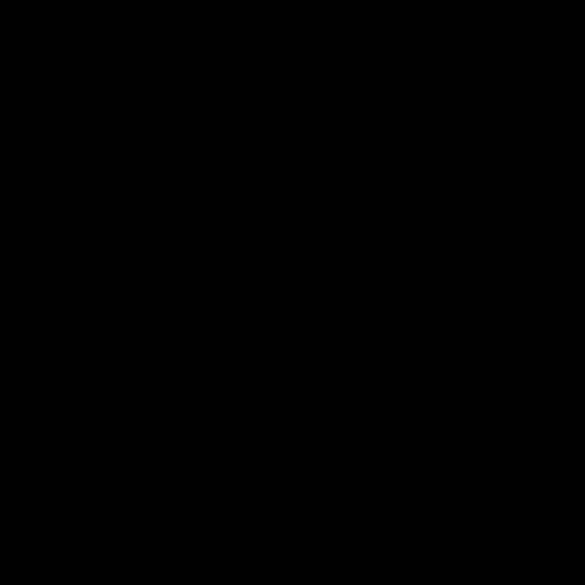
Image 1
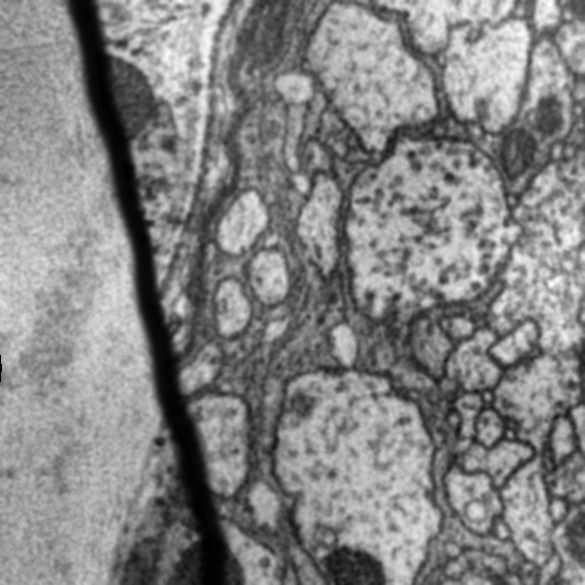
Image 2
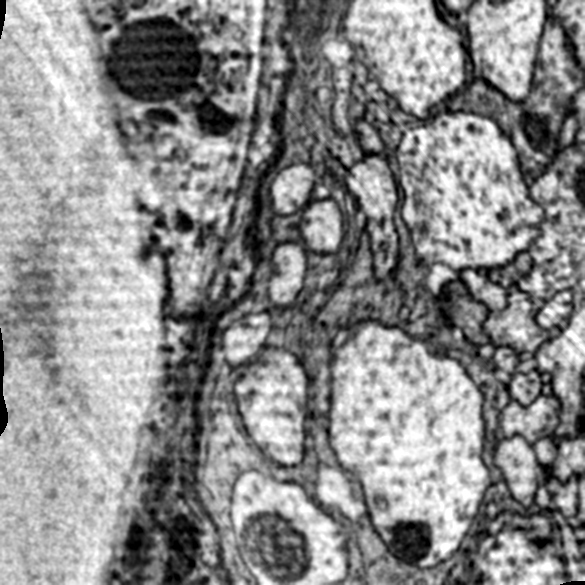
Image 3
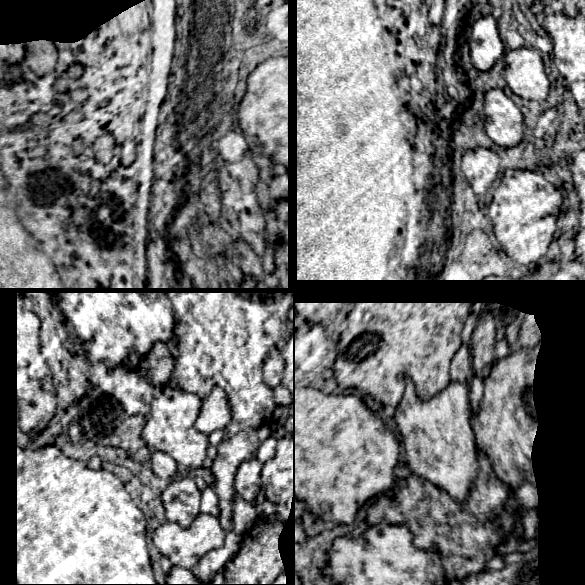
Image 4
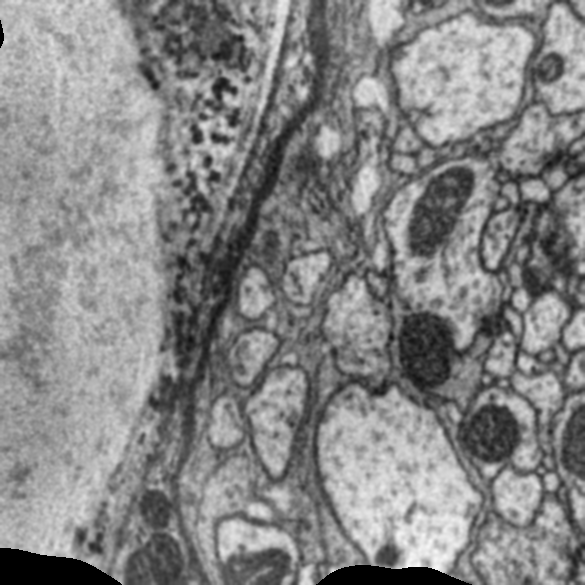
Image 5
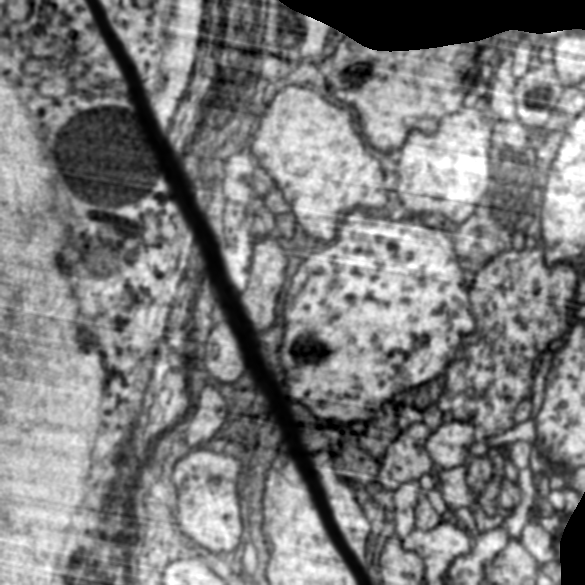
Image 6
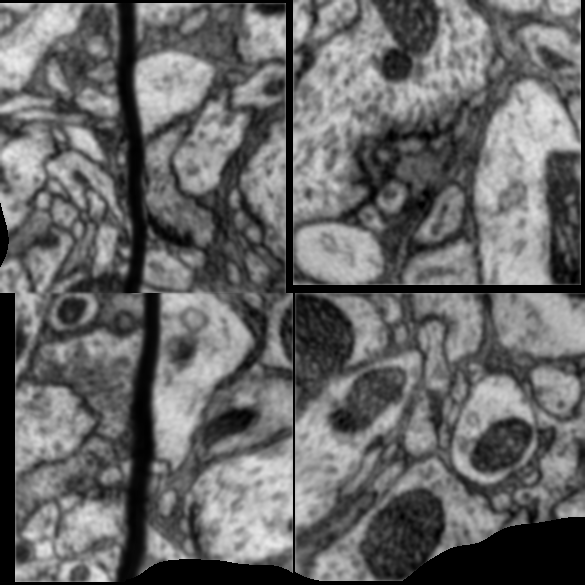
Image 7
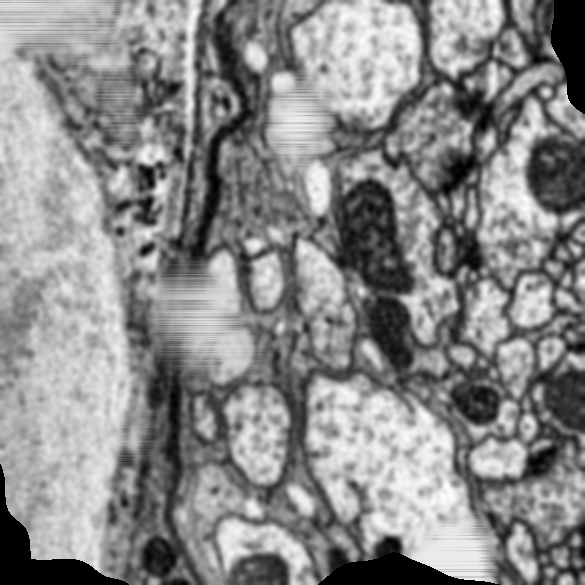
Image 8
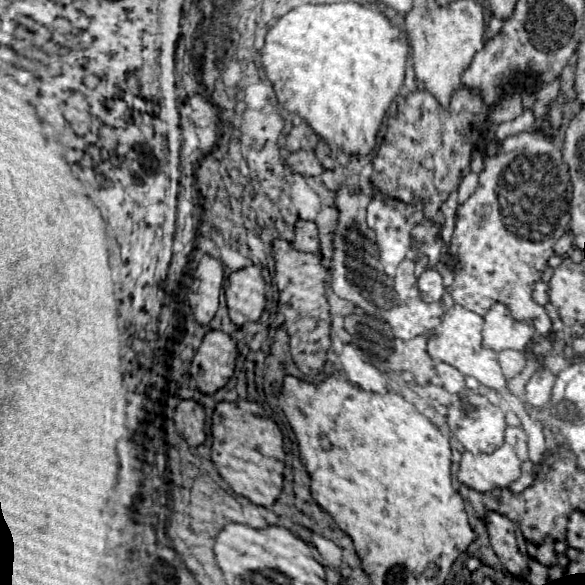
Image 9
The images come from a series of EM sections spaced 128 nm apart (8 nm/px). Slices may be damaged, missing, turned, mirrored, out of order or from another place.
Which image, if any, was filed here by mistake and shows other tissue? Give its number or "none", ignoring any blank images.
7

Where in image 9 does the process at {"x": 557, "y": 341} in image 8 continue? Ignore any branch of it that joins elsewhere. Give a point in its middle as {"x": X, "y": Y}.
{"x": 539, "y": 390}

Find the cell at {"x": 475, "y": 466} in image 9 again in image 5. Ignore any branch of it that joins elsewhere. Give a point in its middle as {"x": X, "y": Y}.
{"x": 518, "y": 496}

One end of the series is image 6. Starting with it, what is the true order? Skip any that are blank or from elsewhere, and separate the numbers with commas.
6, 2, 3, 4, 9, 8, 5

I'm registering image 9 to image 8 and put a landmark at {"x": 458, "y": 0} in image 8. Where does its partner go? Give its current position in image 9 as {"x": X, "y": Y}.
{"x": 440, "y": 1}

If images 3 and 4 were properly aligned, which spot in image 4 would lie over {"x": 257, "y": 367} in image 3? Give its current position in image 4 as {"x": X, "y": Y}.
{"x": 498, "y": 185}

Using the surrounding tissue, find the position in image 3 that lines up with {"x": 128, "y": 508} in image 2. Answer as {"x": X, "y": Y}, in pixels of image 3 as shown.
{"x": 124, "y": 481}

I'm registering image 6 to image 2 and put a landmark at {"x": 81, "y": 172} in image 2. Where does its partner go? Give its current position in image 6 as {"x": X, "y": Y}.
{"x": 19, "y": 234}

